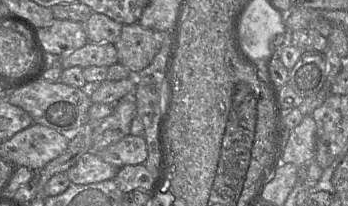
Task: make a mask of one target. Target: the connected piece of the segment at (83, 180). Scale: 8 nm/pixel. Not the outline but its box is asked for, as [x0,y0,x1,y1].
[65,152,119,184]

